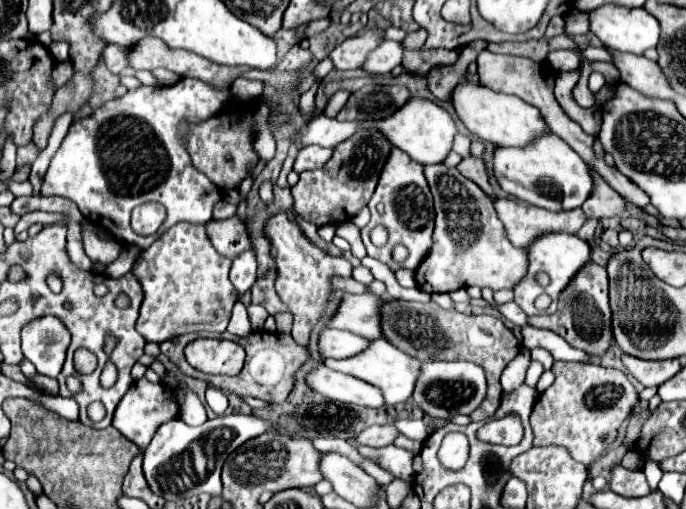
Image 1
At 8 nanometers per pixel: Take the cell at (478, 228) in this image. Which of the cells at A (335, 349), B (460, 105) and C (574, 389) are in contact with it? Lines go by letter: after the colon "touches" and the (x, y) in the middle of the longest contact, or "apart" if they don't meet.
A: apart
B: apart
C: apart

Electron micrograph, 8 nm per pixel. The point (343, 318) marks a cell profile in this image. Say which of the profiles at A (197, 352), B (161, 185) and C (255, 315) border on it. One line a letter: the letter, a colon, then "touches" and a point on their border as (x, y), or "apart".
A: apart
B: apart
C: apart

